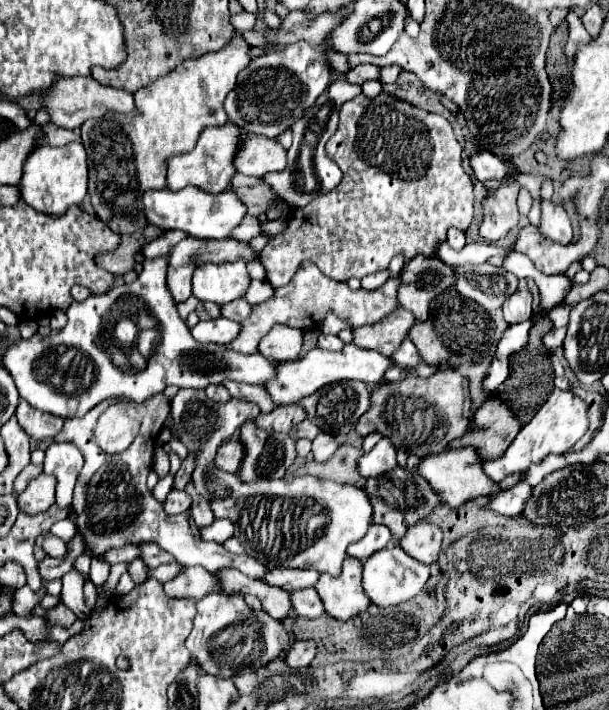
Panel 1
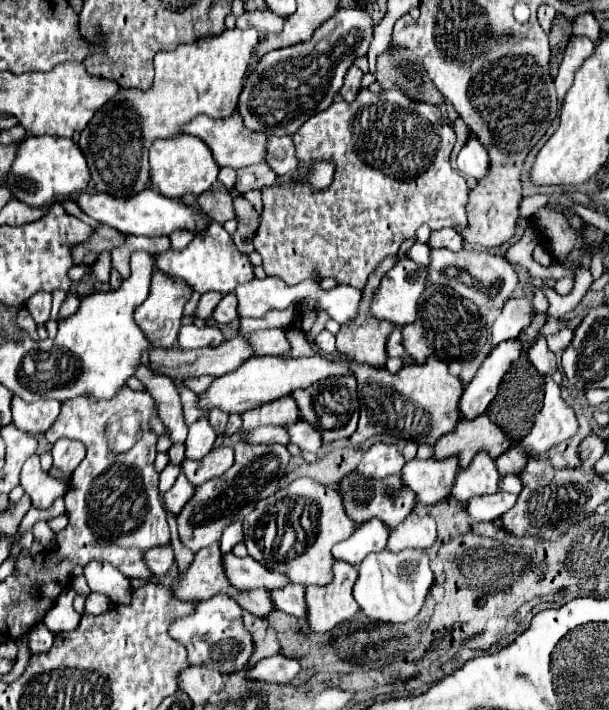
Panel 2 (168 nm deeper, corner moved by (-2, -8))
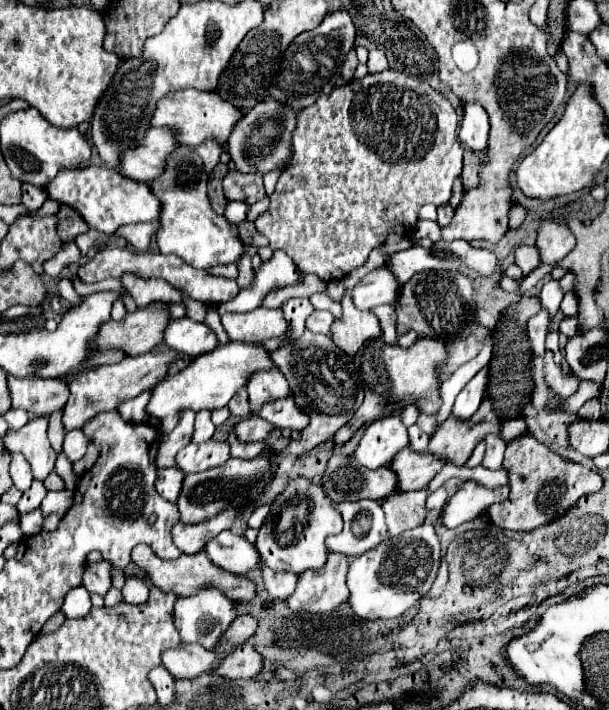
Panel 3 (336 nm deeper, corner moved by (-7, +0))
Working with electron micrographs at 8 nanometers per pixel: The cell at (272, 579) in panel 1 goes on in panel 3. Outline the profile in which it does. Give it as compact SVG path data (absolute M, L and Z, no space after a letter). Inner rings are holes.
M232 531L218 533L204 545L204 551L214 565L236 575L246 575L260 563L256 547L250 545L242 535L236 535Z

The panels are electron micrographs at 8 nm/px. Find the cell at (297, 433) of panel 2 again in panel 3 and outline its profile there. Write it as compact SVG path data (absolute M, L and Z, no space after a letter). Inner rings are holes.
M292 397L264 403L258 411L258 417L262 417L264 421L268 421L270 425L274 425L278 429L288 427L292 431L300 431L300 429L304 429L304 425L308 425L308 417L304 417L304 413L300 413L300 409L296 409L296 403Z

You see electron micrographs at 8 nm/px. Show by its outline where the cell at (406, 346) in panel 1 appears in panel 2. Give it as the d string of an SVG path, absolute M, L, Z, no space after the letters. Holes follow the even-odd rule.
M395 325L393 333L391 333L389 341L387 341L387 353L389 353L389 357L399 357L403 361L407 361L407 357L409 357L407 351L403 349L403 335L401 335L399 325Z

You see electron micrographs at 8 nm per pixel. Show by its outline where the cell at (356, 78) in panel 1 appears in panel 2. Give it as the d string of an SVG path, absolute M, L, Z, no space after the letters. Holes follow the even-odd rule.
M349 67L347 75L345 75L345 83L343 83L341 91L339 91L339 93L341 93L341 97L343 97L347 103L355 101L357 93L359 93L361 79L363 79L363 71L361 71L361 69L357 69L357 67Z

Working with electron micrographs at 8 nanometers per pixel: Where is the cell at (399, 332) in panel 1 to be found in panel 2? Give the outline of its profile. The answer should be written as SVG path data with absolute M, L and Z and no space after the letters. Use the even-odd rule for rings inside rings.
M389 257L387 261L383 261L383 265L379 265L379 269L375 269L375 273L369 277L367 285L363 290L363 299L359 306L359 317L355 323L349 323L345 327L341 327L341 331L337 333L337 351L339 353L347 353L349 357L355 357L357 363L367 363L367 365L375 365L375 367L385 367L385 361L387 361L387 351L385 351L385 345L387 345L387 339L393 331L393 323L391 321L383 321L383 319L375 319L369 311L369 305L374 298L379 284L381 283L381 277L383 273L387 273L387 269L391 269L393 265L397 263L397 257Z

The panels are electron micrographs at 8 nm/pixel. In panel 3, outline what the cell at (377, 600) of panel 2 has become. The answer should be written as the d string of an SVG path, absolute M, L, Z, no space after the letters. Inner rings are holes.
M430 519L414 529L390 537L350 561L348 605L362 619L394 619L414 607L432 587L440 565L440 543Z

